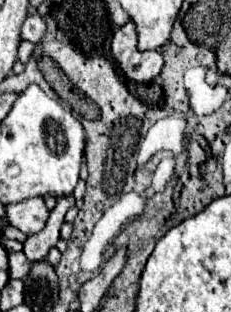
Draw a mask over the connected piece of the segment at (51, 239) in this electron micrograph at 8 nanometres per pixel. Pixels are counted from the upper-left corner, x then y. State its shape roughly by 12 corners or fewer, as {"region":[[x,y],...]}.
{"region":[[73,194],[57,198],[47,226],[25,240],[29,262],[45,260],[59,242]]}

